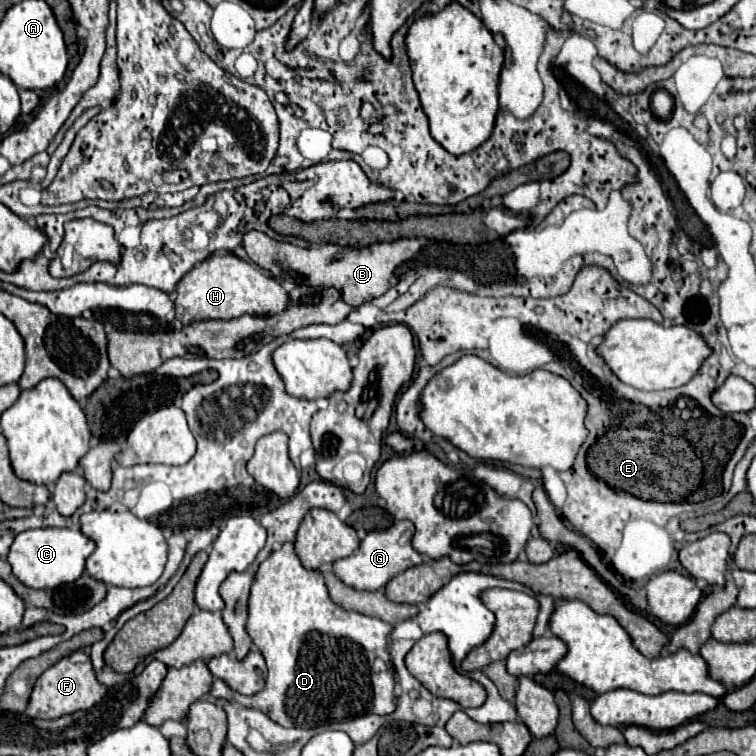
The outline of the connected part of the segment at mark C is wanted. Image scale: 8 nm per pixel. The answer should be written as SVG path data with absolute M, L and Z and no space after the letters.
M33 529L23 531L15 537L7 555L7 563L11 565L13 575L23 585L31 589L53 589L57 585L77 581L85 571L85 559L93 553L93 549L95 543L89 537L85 537L79 529Z

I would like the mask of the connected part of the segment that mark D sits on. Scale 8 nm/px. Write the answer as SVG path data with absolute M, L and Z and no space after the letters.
M285 543L279 551L273 551L257 569L251 597L249 597L249 619L247 633L253 645L261 651L267 661L267 685L263 691L245 697L229 689L221 679L213 679L209 695L215 699L225 699L239 703L243 707L253 707L269 715L275 723L283 727L321 727L337 721L347 721L349 717L361 717L369 713L389 715L395 709L395 671L391 667L387 643L393 625L367 617L355 611L345 611L335 605L323 583L323 573L305 569L295 555L293 543Z

